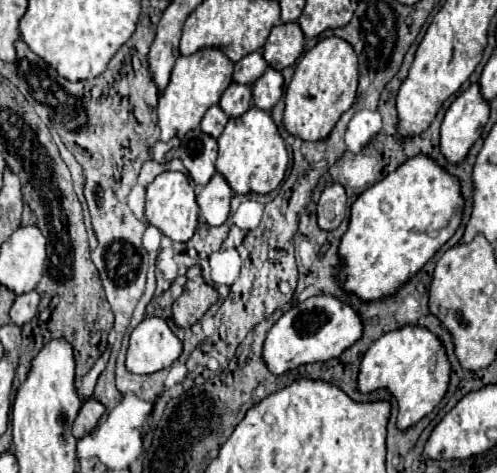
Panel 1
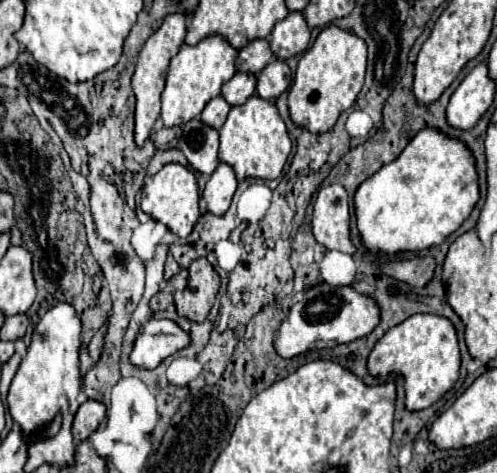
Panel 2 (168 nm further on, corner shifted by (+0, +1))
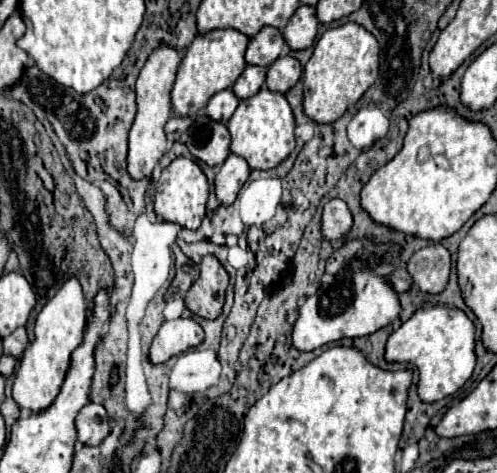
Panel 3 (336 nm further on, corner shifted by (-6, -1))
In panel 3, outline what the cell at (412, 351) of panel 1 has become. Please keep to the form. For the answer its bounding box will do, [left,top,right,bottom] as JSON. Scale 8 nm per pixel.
[385,305,475,403]

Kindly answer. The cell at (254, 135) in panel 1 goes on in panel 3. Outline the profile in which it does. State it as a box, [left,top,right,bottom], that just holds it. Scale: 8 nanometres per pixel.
[227,87,295,169]

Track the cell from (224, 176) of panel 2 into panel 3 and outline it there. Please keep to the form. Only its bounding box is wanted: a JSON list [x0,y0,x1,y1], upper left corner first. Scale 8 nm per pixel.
[215,155,249,205]

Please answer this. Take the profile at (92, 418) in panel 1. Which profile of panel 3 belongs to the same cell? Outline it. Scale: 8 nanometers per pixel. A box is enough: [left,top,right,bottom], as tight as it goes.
[75,403,111,445]

